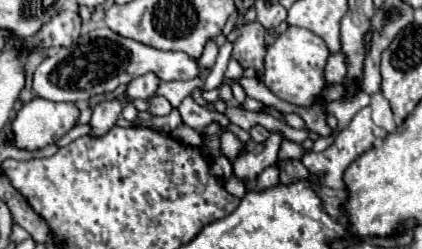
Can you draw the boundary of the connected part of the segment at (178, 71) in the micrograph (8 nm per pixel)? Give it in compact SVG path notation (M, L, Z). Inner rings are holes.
M100 26L80 36L72 46L58 48L36 68L32 90L36 96L52 102L80 102L90 96L114 90L116 86L128 84L142 74L156 74L162 82L190 80L198 76L198 64L184 52L164 52L136 40L124 38L106 26Z

